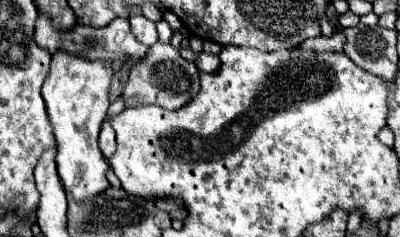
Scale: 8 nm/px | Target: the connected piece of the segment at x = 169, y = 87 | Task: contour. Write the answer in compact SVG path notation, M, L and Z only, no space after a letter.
M155 42L147 54L135 62L129 70L127 84L121 92L121 98L127 108L143 106L143 104L157 104L165 110L179 110L185 106L195 94L199 92L199 70L195 64L187 62L179 50L175 50L169 42L161 44Z

